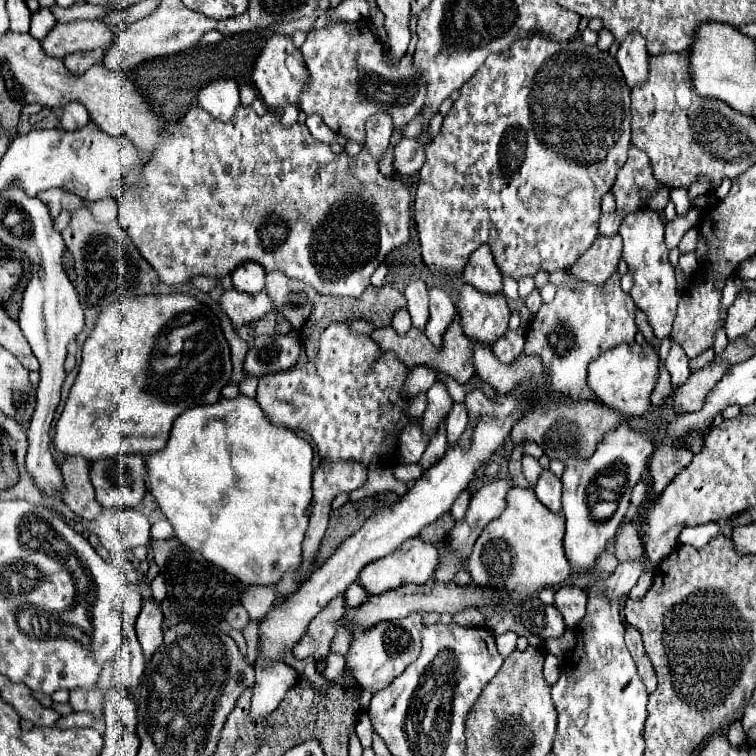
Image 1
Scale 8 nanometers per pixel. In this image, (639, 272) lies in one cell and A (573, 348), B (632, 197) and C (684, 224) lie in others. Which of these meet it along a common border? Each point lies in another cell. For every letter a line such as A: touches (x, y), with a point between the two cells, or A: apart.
A: touches (632, 299)
B: touches (635, 211)
C: touches (664, 238)

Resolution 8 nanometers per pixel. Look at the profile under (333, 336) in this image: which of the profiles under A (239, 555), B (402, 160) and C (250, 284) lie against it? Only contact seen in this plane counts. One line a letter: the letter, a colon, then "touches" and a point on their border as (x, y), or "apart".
A: touches (270, 420)
B: apart
C: apart

